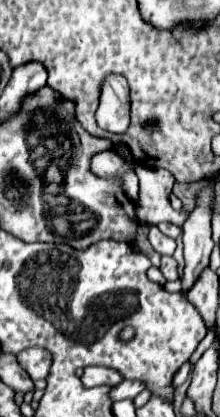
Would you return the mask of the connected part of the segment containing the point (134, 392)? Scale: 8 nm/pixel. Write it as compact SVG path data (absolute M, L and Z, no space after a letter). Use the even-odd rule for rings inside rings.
M124 380L120 386L116 386L116 388L112 390L112 398L114 398L114 400L134 398L134 396L138 396L144 388L146 388L146 384L144 384L142 380Z

